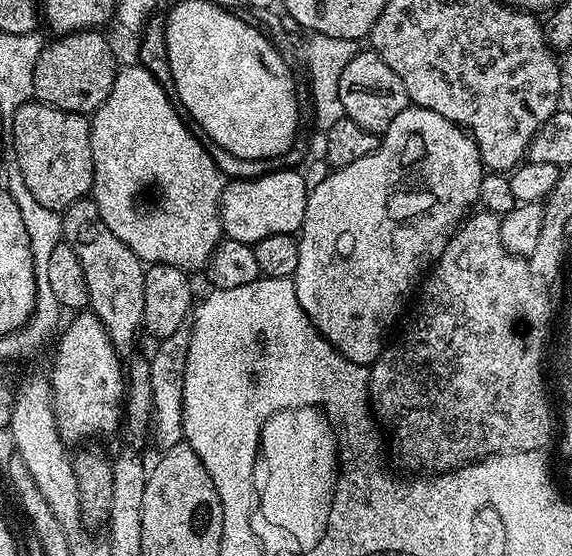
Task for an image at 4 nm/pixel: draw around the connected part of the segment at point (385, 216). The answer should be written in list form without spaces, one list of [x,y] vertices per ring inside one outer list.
[[[408,106],[405,110],[401,110],[401,114],[397,114],[397,118],[393,118],[387,131],[382,133],[375,152],[370,152],[365,158],[357,158],[357,162],[353,162],[349,166],[328,171],[325,182],[321,182],[321,186],[308,191],[303,227],[297,233],[299,261],[293,277],[297,290],[297,302],[301,306],[301,310],[305,310],[305,314],[313,322],[313,326],[319,334],[325,337],[332,346],[338,348],[341,355],[349,358],[349,362],[370,366],[382,354],[385,347],[383,335],[386,334],[387,327],[398,318],[399,311],[402,310],[403,303],[407,300],[407,295],[411,291],[414,293],[420,287],[425,273],[441,258],[452,234],[457,231],[468,213],[476,207],[484,173],[479,146],[468,132],[458,128],[453,122],[449,122],[449,118],[441,118],[441,114],[433,114],[433,110]]]

